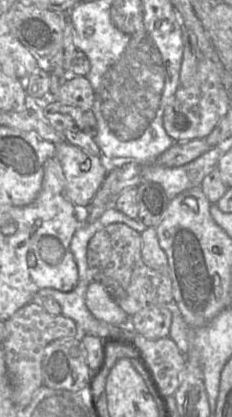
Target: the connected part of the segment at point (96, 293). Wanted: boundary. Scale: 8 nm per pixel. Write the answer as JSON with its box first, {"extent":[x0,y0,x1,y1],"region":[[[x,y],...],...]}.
{"extent":[85,280,128,325],"region":[[[93,280],[88,285],[85,303],[92,315],[100,321],[113,325],[128,323],[128,314],[123,311],[98,281]]]}

